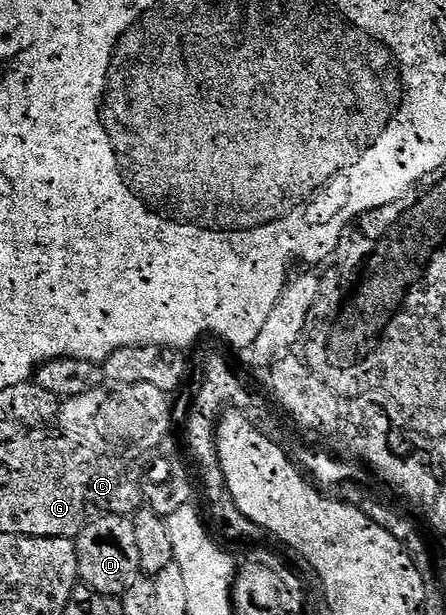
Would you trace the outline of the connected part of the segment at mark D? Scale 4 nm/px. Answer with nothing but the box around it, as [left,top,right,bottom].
[76,514,143,598]

